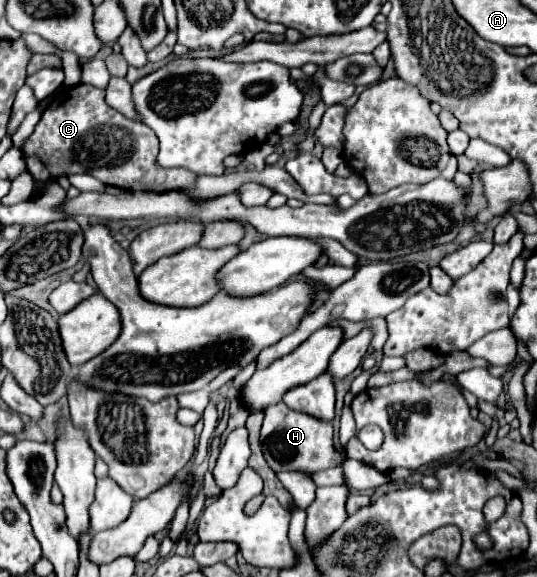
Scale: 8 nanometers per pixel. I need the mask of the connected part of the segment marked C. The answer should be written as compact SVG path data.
M86 83L60 89L44 109L34 133L22 145L28 173L34 179L34 199L42 197L52 181L72 173L88 173L106 185L126 191L164 193L192 185L196 175L188 169L176 167L162 173L156 165L158 149L158 137L148 125L126 119L104 101L102 89Z

